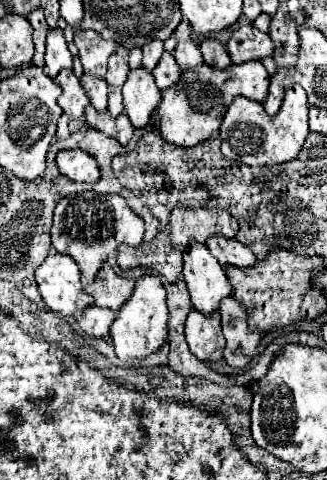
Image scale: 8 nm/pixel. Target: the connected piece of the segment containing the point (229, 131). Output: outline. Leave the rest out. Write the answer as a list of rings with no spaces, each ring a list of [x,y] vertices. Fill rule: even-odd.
[[[299,84],[287,88],[283,106],[277,116],[267,116],[263,104],[255,104],[251,100],[235,98],[231,108],[227,110],[221,134],[223,140],[221,150],[223,156],[245,156],[241,158],[243,164],[249,166],[275,166],[283,162],[291,162],[301,152],[301,146],[309,134],[309,122],[307,122],[307,94]],[[249,156],[249,158],[247,158]]]

